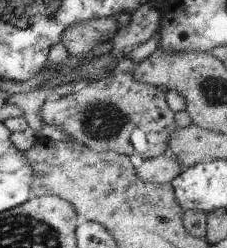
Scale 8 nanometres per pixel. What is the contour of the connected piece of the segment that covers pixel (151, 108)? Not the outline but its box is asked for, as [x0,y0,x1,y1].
[38,59,177,159]

